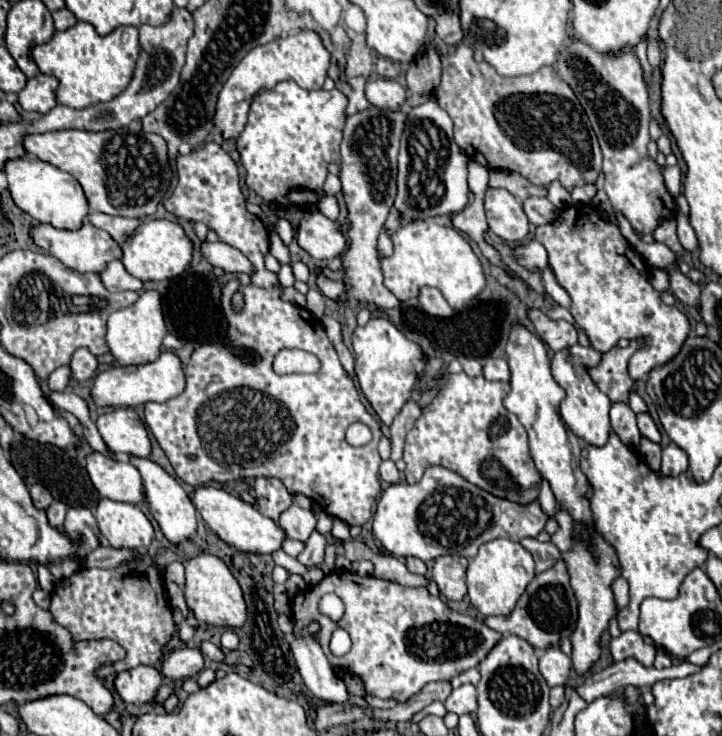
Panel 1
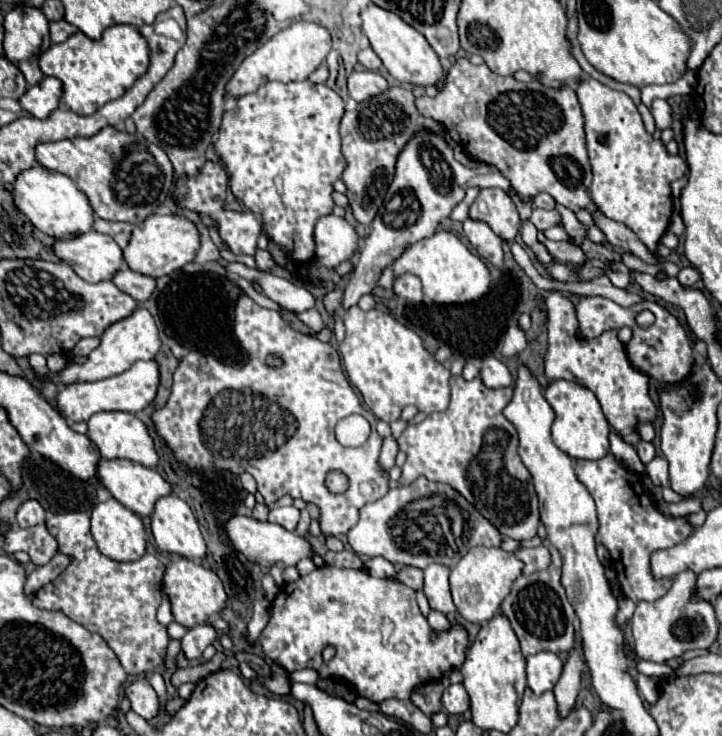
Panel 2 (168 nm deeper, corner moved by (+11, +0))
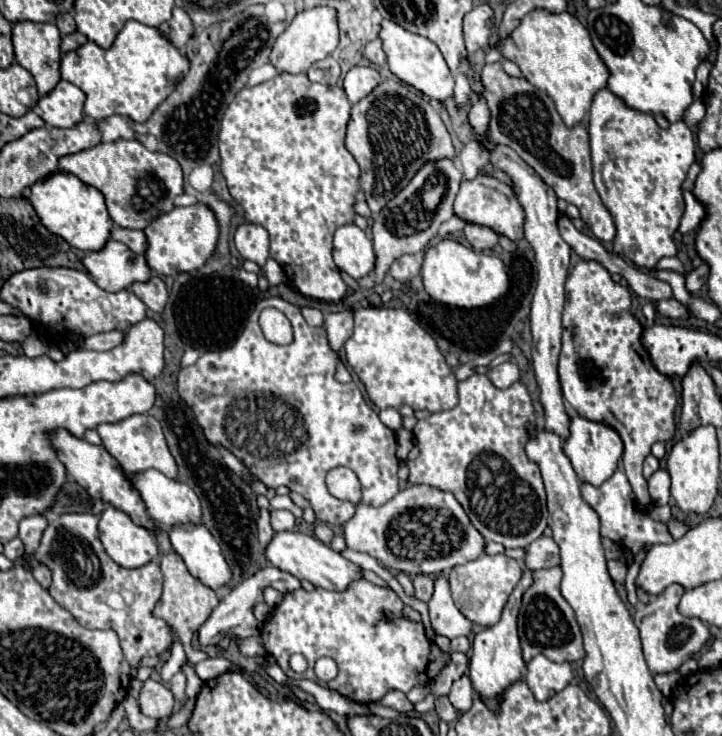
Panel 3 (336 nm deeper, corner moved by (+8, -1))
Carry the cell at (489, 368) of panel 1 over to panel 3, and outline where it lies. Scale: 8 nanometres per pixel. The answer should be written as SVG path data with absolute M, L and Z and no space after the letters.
M506 361L506 363L498 365L498 367L494 367L494 369L488 373L488 377L490 377L490 381L492 381L498 389L506 389L506 387L510 387L512 383L516 383L516 381L520 379L520 369L518 369L516 363Z

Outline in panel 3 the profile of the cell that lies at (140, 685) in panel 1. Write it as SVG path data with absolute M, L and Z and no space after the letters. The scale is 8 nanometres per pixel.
M148 679L140 693L140 709L148 717L156 717L156 719L170 717L174 709L174 695L162 683Z

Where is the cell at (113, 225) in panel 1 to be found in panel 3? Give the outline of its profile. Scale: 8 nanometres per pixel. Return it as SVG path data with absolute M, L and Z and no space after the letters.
M114 227L112 229L112 239L128 245L134 253L140 253L140 255L144 255L146 247L148 247L144 231L128 231L124 227Z

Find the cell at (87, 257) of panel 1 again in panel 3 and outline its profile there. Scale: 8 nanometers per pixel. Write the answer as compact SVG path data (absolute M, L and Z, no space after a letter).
M114 239L104 249L86 253L84 265L92 281L110 293L130 289L134 283L146 283L152 277L144 255L132 253L124 243Z

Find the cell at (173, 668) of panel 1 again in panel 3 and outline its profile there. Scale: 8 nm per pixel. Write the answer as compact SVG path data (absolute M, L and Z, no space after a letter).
M266 567L266 569L260 569L256 571L254 575L250 575L248 579L244 579L240 585L236 585L222 601L220 605L212 611L212 615L208 617L208 621L200 627L198 635L200 635L200 645L218 645L222 641L222 637L226 635L238 635L238 637L252 637L252 635L258 635L258 621L252 613L252 607L262 601L262 591L266 589L266 585L272 585L274 583L280 583L280 593L288 593L288 591L296 591L300 589L300 581L286 573L286 571L280 571L276 567Z

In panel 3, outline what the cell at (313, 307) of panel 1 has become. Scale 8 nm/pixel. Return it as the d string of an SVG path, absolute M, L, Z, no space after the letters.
M304 307L304 309L302 309L302 315L304 315L304 319L308 321L308 325L312 325L312 327L322 327L322 325L324 325L324 315L322 315L320 309Z

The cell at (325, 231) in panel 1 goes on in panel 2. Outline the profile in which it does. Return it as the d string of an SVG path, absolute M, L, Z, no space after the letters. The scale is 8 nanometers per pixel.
M327 214L315 224L315 260L327 268L335 268L343 260L351 260L359 248L357 232L335 214Z

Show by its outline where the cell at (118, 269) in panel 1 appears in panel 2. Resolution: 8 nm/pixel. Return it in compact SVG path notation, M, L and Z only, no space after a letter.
M125 264L117 270L117 274L111 278L111 282L125 294L129 294L133 300L137 302L145 302L149 300L151 292L155 290L155 280L143 274L133 272L131 268L127 268Z

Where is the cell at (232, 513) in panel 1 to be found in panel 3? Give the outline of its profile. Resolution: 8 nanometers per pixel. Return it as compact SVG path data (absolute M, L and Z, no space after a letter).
M300 531L276 533L274 539L268 543L268 547L264 549L264 553L274 567L292 573L298 579L306 579L312 585L328 589L328 591L344 591L352 581L362 579L362 567L344 559L340 553L336 553L334 549L318 541L316 537L300 533Z

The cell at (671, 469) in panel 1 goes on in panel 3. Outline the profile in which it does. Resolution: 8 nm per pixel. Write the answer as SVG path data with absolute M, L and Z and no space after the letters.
M658 469L648 479L648 493L654 505L666 505L670 501L670 475L664 469Z

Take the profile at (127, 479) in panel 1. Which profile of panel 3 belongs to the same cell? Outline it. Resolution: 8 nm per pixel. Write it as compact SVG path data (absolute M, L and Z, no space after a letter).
M148 469L140 475L134 475L132 483L136 485L138 493L142 495L144 503L146 503L146 509L148 509L148 515L154 521L158 521L160 525L164 525L168 529L174 527L174 525L180 525L180 523L182 525L200 525L202 505L200 505L198 495L186 483L180 483L176 479L168 479L166 475L162 475L156 469Z

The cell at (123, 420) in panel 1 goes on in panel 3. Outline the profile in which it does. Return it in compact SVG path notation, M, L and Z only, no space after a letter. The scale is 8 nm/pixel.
M144 413L144 415L132 415L118 423L102 423L102 425L98 425L98 435L102 437L106 451L120 463L120 467L124 469L126 475L138 475L138 473L144 473L146 469L158 469L166 477L176 479L178 465L176 465L172 453L168 451L162 427L156 417Z

